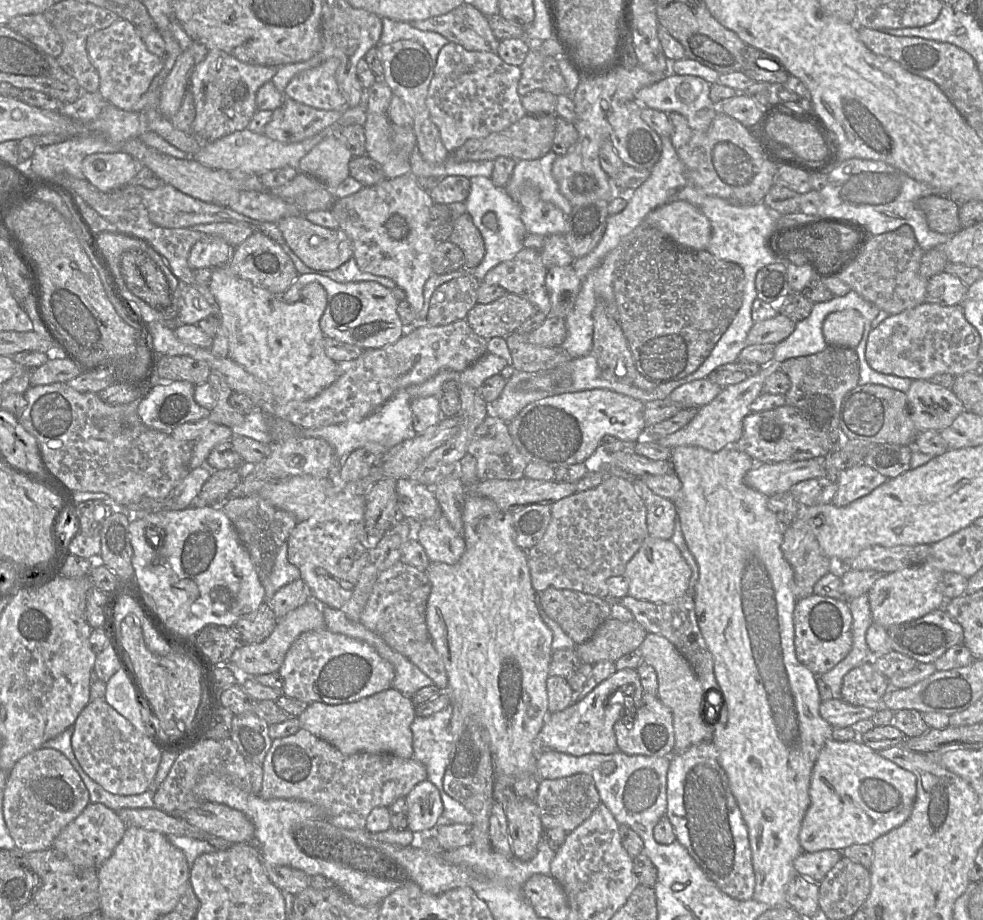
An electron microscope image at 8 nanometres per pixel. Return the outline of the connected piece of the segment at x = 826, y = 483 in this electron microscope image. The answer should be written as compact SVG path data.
M819 477L795 484L790 492L800 506L811 506L832 503L837 489L836 478Z

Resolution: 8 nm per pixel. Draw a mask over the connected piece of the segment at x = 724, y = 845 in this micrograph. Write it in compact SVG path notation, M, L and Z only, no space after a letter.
M703 741L683 753L670 756L666 794L667 808L665 815L672 824L676 840L686 848L702 871L722 892L740 901L752 899L755 875L748 829L731 793L728 777L718 762L718 752L712 741Z

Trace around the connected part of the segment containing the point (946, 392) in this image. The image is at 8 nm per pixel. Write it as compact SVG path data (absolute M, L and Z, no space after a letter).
M913 380L906 395L911 419L919 432L941 431L965 411L952 389L935 385L929 380Z

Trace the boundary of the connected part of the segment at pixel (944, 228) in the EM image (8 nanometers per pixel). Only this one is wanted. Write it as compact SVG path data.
M932 194L920 198L917 206L925 213L931 230L956 234L962 229L958 215L960 203L957 201L945 195Z

